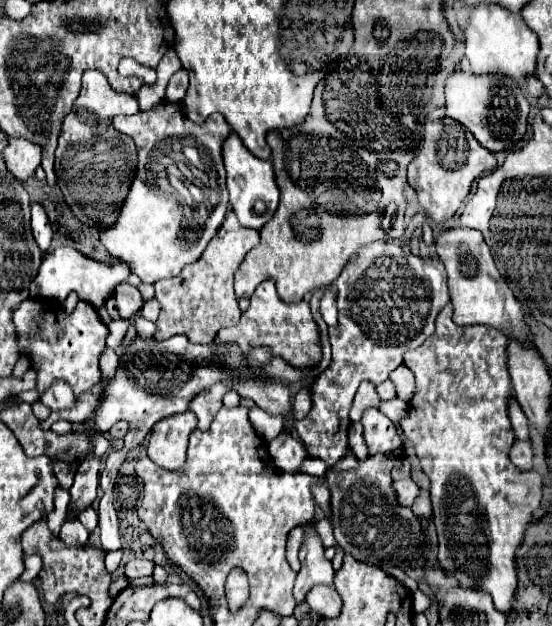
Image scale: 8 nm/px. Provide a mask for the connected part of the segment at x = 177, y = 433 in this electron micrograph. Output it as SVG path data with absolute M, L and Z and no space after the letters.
M192 411L166 417L158 421L152 427L150 443L148 443L148 457L168 469L176 471L184 467L186 461L186 449L188 449L188 437L196 429L198 421Z

